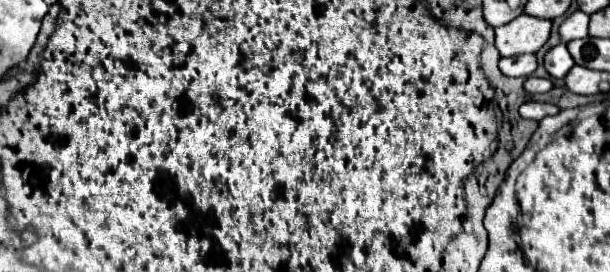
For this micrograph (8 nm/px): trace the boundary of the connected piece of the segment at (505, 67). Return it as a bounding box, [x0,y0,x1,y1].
[500,54,538,76]

